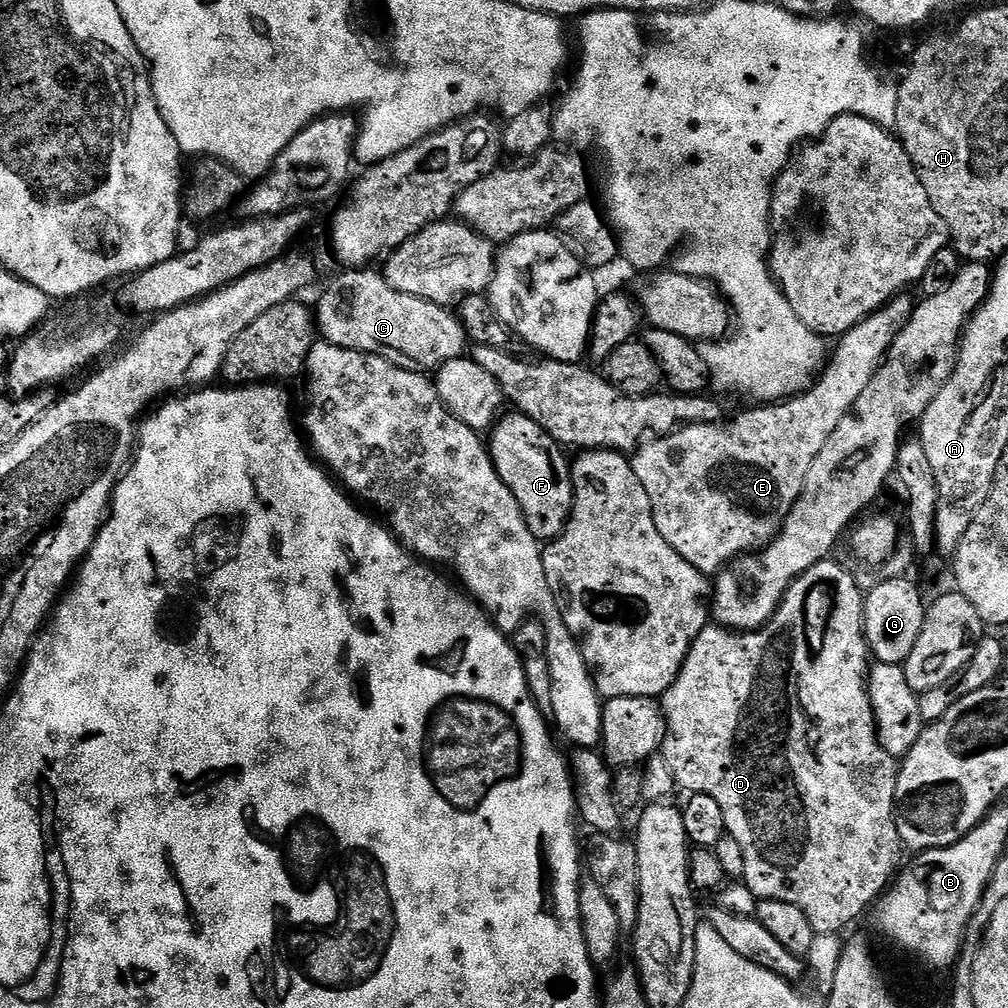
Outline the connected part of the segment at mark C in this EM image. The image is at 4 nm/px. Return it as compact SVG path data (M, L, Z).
M344 270L337 280L328 284L328 289L314 304L314 324L322 335L323 343L342 346L346 350L374 354L378 358L386 358L394 366L411 372L435 373L446 362L459 360L465 355L466 333L464 325L455 315L452 316L447 307L435 304L422 298L414 298L410 294L402 294L385 282L379 271Z

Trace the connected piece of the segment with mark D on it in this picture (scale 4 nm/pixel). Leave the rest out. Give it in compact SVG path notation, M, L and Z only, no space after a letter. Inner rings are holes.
M832 558L819 560L810 566L810 570L803 572L786 590L772 619L767 620L761 628L738 632L731 628L721 628L715 622L705 624L698 638L694 638L678 678L658 700L660 710L664 713L662 754L666 758L666 766L670 766L670 774L674 774L677 789L684 791L685 788L688 794L710 794L710 798L722 806L727 835L733 836L741 844L742 854L746 854L742 883L753 892L757 901L777 900L798 906L802 914L810 918L810 926L818 934L840 932L847 924L854 923L867 908L869 911L902 864L902 845L894 819L898 760L883 748L876 736L872 703L868 697L870 653L864 637L865 593L862 588L860 592L855 578L834 561Z

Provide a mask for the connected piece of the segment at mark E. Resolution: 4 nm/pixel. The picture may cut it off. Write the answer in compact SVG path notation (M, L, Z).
M908 294L897 295L883 308L843 332L835 341L836 353L827 357L818 379L807 390L787 400L752 406L749 412L734 417L729 424L685 424L669 436L649 440L636 449L631 457L632 469L638 474L638 482L646 486L646 494L650 494L654 526L658 526L658 534L662 534L690 566L705 574L715 574L737 556L765 548L780 532L794 502L798 502L802 494L802 486L806 486L806 474L810 474L810 462L814 462L816 450L834 434L834 426L846 418L854 402L858 402L866 386L870 386L870 378L874 378L894 338L904 329L914 307L914 300L904 295Z

